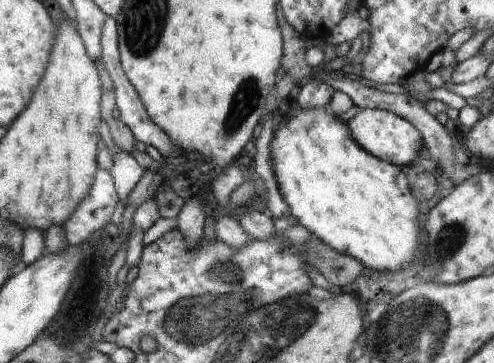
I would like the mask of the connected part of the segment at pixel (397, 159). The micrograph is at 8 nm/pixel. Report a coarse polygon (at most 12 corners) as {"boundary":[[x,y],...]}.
{"boundary":[[361,109],[347,121],[360,148],[399,167],[425,146],[414,124]]}

